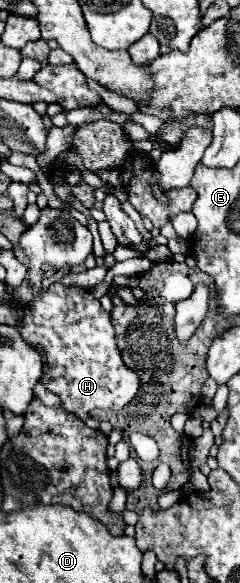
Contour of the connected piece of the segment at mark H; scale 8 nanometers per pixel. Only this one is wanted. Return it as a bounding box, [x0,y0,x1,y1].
[20,283,140,419]

